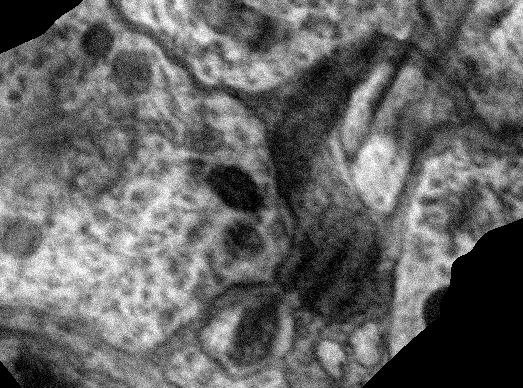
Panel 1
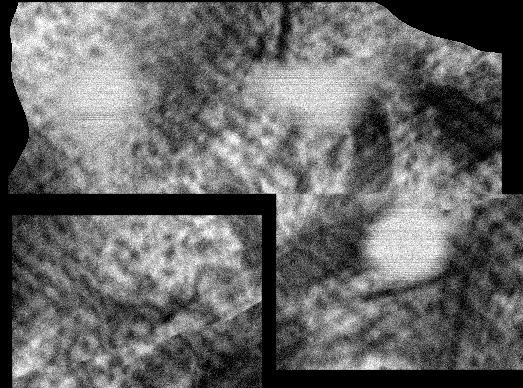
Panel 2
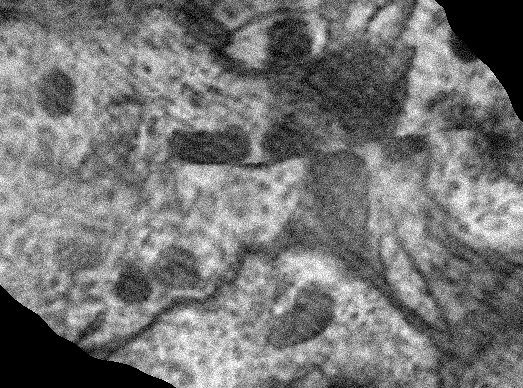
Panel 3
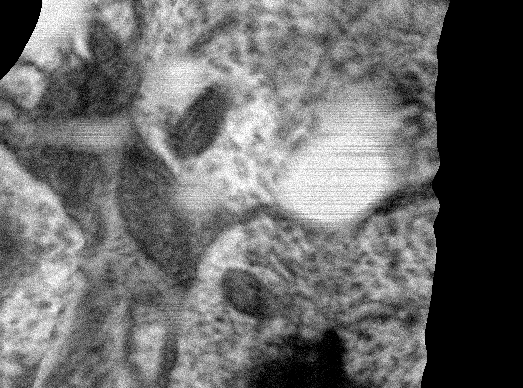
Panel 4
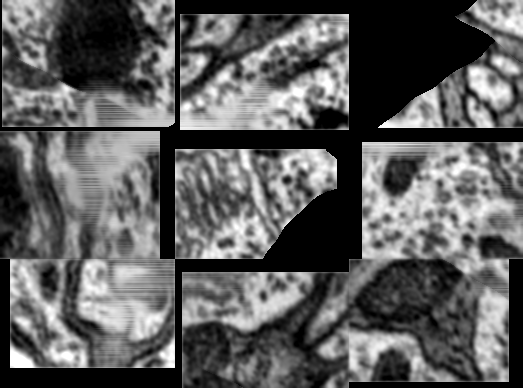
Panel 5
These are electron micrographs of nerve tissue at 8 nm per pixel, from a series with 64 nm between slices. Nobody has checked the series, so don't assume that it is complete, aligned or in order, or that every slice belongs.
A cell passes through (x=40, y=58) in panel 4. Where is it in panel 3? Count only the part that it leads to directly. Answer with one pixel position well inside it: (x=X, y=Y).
(x=356, y=17)

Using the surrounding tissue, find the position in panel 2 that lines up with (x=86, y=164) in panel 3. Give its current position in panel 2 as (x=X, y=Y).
(x=168, y=96)

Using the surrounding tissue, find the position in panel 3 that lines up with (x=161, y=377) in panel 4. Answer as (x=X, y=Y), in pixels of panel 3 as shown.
(x=434, y=333)

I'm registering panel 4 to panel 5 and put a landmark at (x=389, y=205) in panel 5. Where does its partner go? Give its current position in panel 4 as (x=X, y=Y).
(x=242, y=75)

